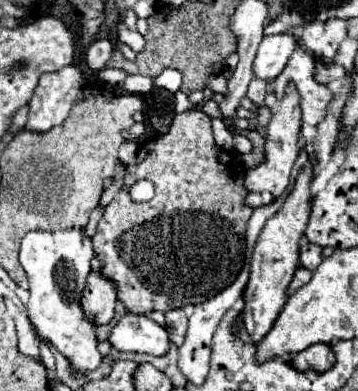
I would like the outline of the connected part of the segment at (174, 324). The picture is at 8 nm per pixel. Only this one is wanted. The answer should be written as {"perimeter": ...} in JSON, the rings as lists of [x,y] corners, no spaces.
{"perimeter":[[[171,309],[165,313],[167,317],[167,331],[169,331],[169,337],[171,341],[179,347],[183,343],[183,337],[185,337],[185,331],[187,331],[187,315],[183,309]]]}

